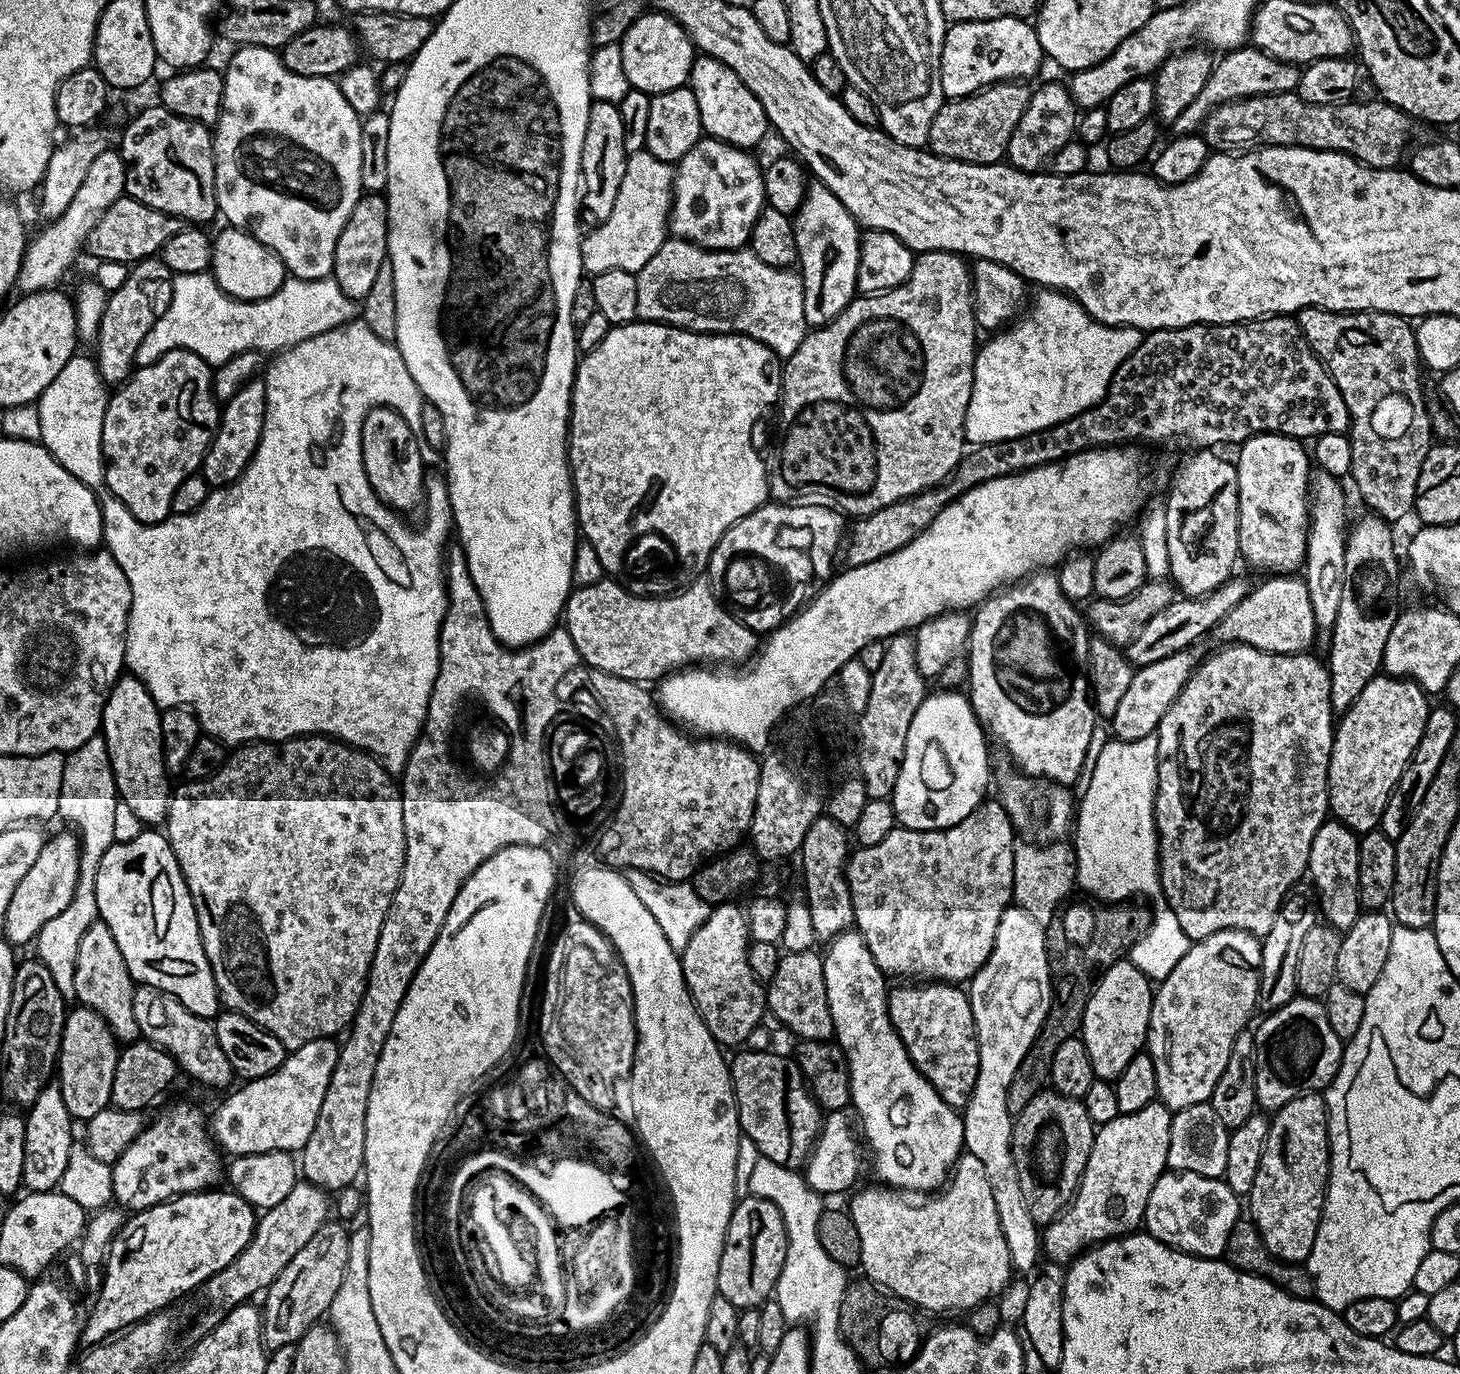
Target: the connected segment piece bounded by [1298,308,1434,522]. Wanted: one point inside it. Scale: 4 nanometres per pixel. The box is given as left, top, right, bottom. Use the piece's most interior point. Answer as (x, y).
(1372, 356)

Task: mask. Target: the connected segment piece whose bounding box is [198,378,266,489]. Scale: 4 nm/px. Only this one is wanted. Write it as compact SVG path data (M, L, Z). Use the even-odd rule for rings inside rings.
M252 378L241 384L240 389L223 405L220 414L220 425L208 453L200 464L198 472L213 489L225 488L233 484L246 470L246 466L254 458L258 442L262 438L262 426L266 418L266 394L264 381Z

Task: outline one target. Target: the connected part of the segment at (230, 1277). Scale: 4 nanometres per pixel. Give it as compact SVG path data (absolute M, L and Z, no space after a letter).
M298 1182L290 1190L286 1198L278 1205L267 1209L257 1219L256 1228L252 1231L250 1242L230 1266L226 1266L218 1274L209 1278L203 1285L202 1292L208 1295L208 1300L219 1310L233 1308L253 1299L252 1295L263 1293L286 1270L286 1265L314 1234L326 1223L330 1216L330 1196L316 1184Z

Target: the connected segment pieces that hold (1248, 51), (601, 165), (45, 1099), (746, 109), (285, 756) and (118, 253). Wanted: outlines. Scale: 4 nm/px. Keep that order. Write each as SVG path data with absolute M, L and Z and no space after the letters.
M1241 46L1225 51L1224 56L1212 65L1212 73L1202 86L1202 94L1194 98L1186 110L1178 116L1170 126L1176 136L1190 136L1201 131L1204 118L1217 108L1231 100L1245 100L1248 96L1265 96L1266 94L1282 94L1283 92L1296 92L1300 87L1301 69L1295 64L1288 64L1284 60L1266 54L1261 48L1255 46Z
M595 101L588 112L586 138L580 159L582 220L585 225L595 226L610 218L610 210L614 210L614 198L618 198L618 186L622 186L622 174L626 170L628 158L629 153L624 151L624 131L619 107L610 102Z
M50 1082L38 1094L38 1098L27 1109L26 1122L26 1158L22 1169L23 1187L28 1192L51 1192L61 1187L61 1180L70 1161L74 1143L72 1127L74 1121L62 1102L62 1090L59 1083Z
M703 54L697 55L692 61L688 84L694 98L698 98L701 129L711 139L732 144L735 148L752 150L755 149L755 144L762 143L764 135L770 132L762 102L754 98L746 82L742 82L742 78L738 78L738 74L734 74L734 70L730 70L730 66L726 66L721 60Z
M313 734L310 736L296 736L292 740L282 740L279 742L253 742L237 747L233 752L236 753L233 756L231 753L225 759L224 765L217 772L213 772L211 776L202 780L184 782L184 785L177 792L175 789L168 801L168 815L166 817L168 845L174 850L174 858L182 870L182 878L186 882L186 886L190 890L190 898L194 902L202 946L206 950L206 958L210 962L210 970L214 974L216 988L220 991L221 1005L227 1011L241 1012L243 1016L250 1018L250 1022L254 1022L258 1026L262 1026L262 1030L274 1034L274 1038L278 1038L278 1042L282 1042L285 1050L301 1048L306 1046L306 1042L339 1037L351 1025L352 1019L356 1016L358 1006L364 997L366 982L368 981L368 971L372 965L374 950L378 946L378 934L382 934L382 922L386 918L392 896L396 893L396 887L404 869L404 823L402 822L402 802L400 801L400 790L397 781L380 765L377 757L369 756L367 752L362 752L360 749L352 747L351 744L344 743L343 740L334 740L330 736L317 736Z
M125 194L104 211L102 218L98 218L94 230L90 230L88 235L86 252L89 252L96 262L108 261L131 266L137 260L155 257L160 247L170 242L170 238L174 238L174 234L178 234L181 227L180 217L154 210Z

